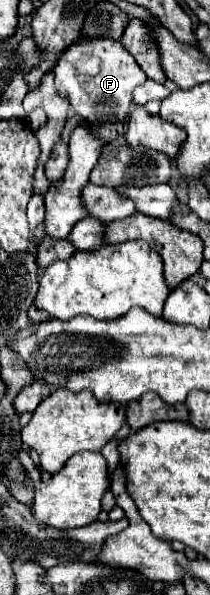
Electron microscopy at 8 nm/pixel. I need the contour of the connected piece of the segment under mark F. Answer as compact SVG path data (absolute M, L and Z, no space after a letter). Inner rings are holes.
M108 38L74 44L56 62L54 76L60 96L68 98L74 114L82 122L92 126L100 122L128 120L132 92L136 86L142 84L142 80L146 80L146 74L142 72L142 68L138 68L134 56L130 56L120 42L112 42Z

